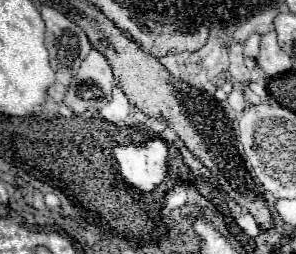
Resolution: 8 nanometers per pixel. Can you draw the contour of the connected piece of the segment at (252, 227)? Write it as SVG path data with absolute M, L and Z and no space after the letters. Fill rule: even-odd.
M244 212L240 218L238 218L238 226L248 234L248 236L258 236L260 234L260 228L256 224L256 220L252 218L250 212Z

